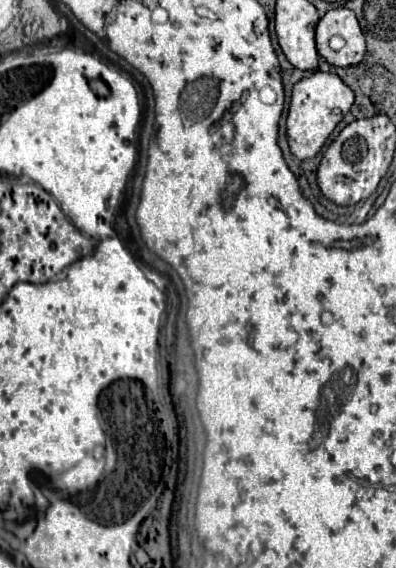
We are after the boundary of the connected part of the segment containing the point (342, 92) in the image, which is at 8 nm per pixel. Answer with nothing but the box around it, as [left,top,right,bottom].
[287,72,355,160]

